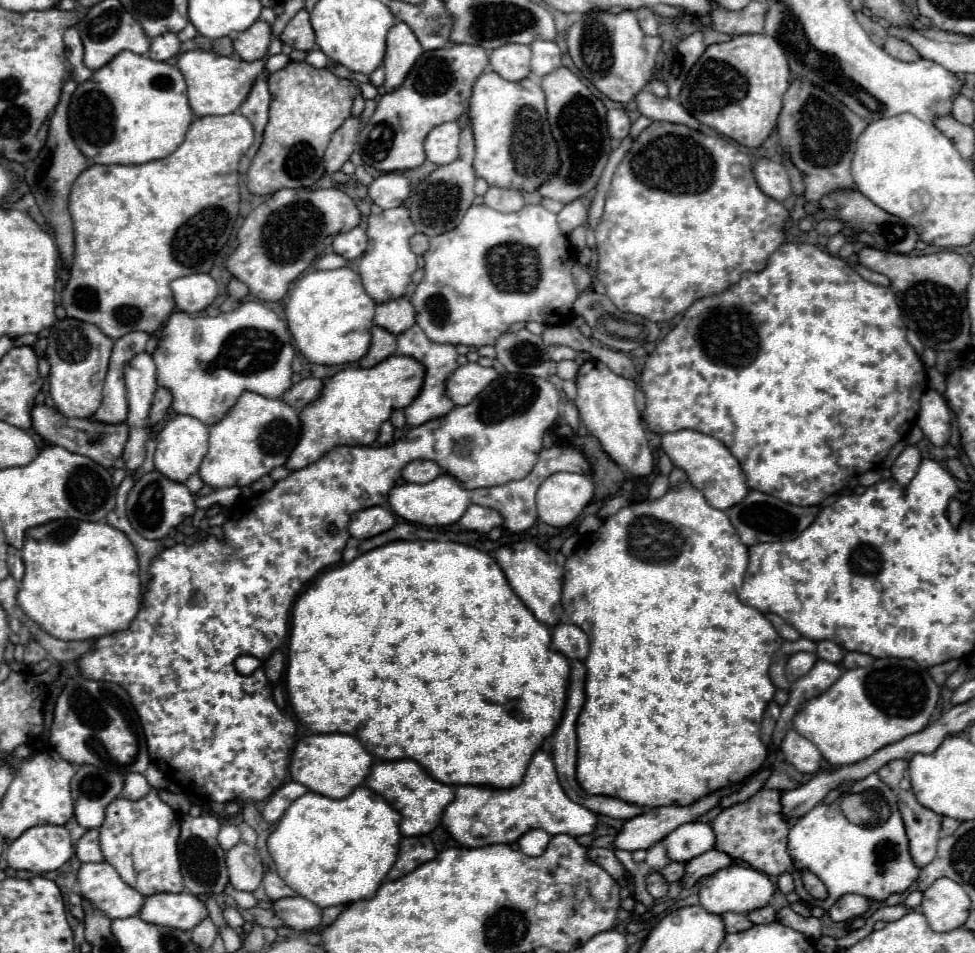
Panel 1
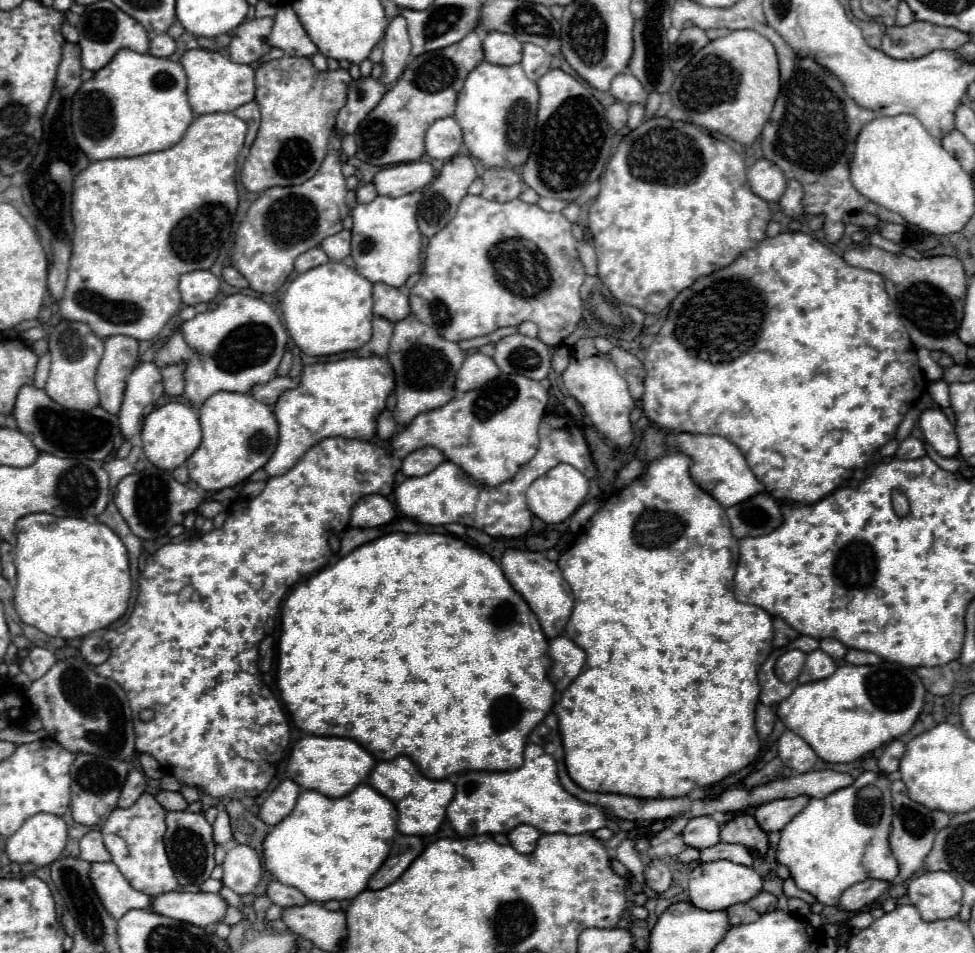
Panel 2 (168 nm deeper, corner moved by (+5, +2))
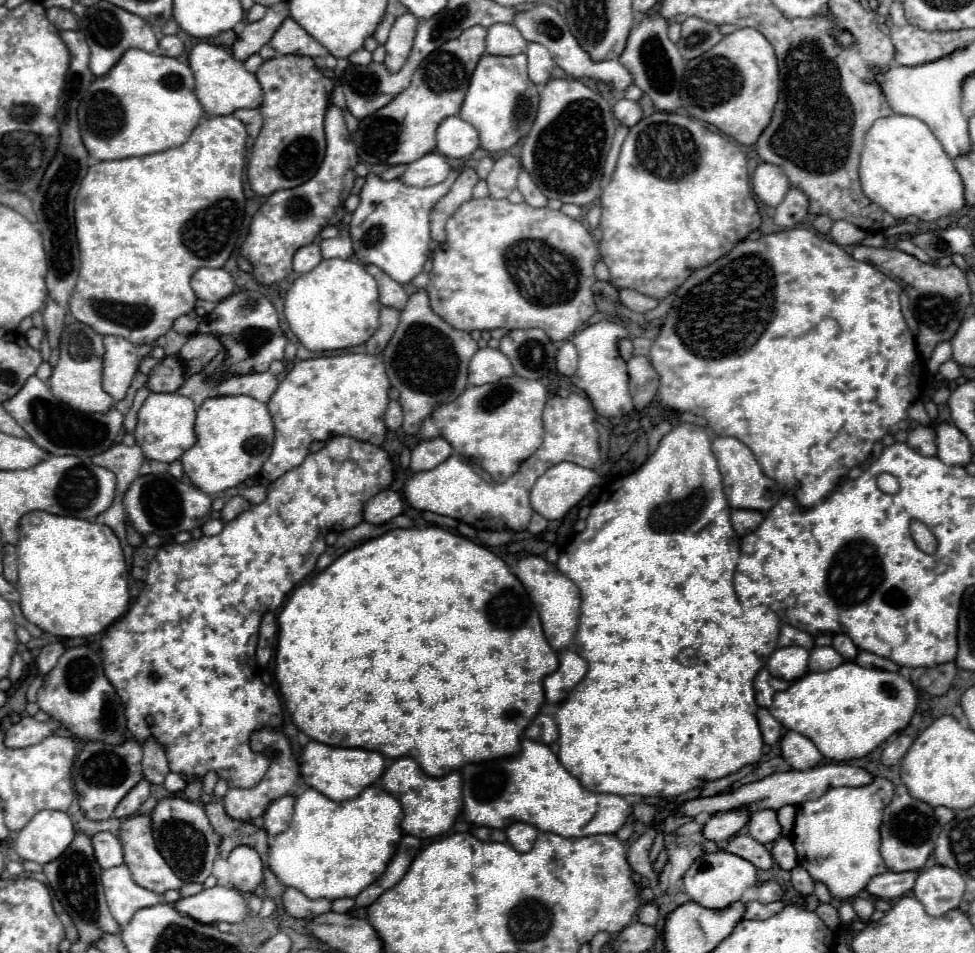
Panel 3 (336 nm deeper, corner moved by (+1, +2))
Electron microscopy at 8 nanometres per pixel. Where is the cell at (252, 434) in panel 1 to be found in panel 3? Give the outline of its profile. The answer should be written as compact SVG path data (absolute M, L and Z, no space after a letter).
M214 396L206 398L196 416L198 442L184 452L182 466L186 476L204 492L218 494L256 476L274 446L274 424L268 406L252 396Z

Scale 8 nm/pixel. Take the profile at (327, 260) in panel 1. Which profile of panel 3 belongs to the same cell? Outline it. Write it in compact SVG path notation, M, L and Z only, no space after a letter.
M308 244L304 248L300 248L294 256L294 272L298 274L306 274L310 272L314 266L318 266L322 262L322 254L320 254L320 246L318 244Z

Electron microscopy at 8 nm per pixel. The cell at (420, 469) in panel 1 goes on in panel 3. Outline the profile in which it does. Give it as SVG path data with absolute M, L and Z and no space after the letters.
M424 440L412 450L412 460L410 460L410 470L412 472L422 472L422 470L432 470L440 462L444 462L452 454L452 446L442 440Z

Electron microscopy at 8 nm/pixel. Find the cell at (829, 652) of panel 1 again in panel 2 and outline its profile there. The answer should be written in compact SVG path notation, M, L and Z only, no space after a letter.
M824 638L824 640L820 640L820 650L824 650L828 656L832 656L834 660L842 660L844 656L846 656L846 652L848 652L848 648L842 644L842 642L838 642L838 640L834 640L834 638Z

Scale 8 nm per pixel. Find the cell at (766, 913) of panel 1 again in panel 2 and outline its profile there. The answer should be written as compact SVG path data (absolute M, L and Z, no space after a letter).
M758 892L750 902L748 902L756 912L764 914L768 910L774 910L776 908L776 896L774 894L768 894L768 892Z

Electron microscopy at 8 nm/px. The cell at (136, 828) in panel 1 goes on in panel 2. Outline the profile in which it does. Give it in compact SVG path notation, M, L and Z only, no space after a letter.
M144 792L136 804L130 808L116 808L108 816L102 826L104 846L112 854L112 862L120 868L124 878L130 882L132 888L148 894L158 896L178 888L174 870L168 862L162 836L164 836L164 814L166 810L156 802L156 798Z

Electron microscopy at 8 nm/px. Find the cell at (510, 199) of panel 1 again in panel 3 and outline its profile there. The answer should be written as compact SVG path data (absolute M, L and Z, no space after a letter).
M504 154L494 162L492 172L488 174L486 182L490 188L492 198L508 198L510 192L516 188L518 174L520 174L520 160L512 154Z

